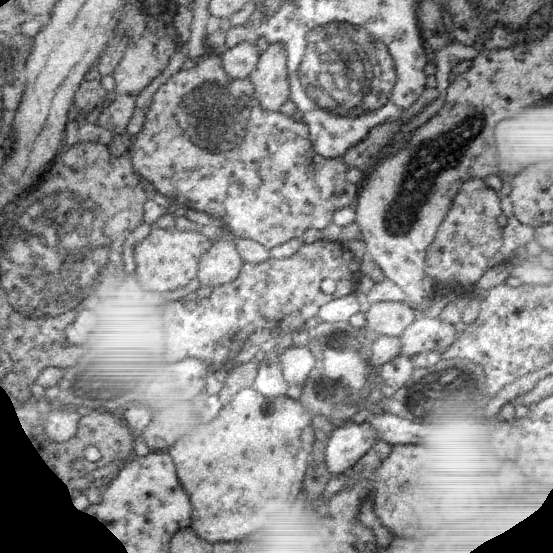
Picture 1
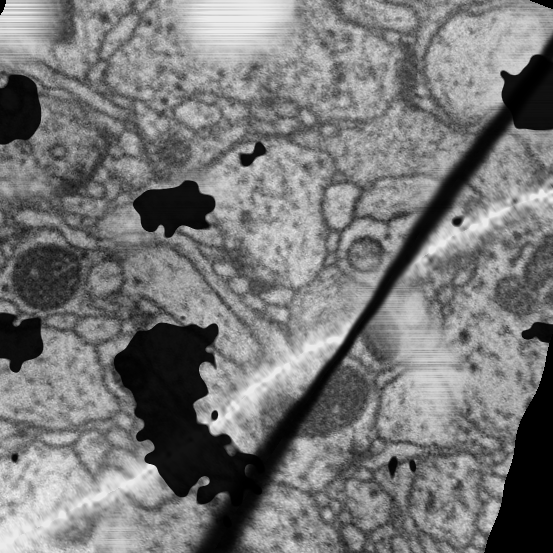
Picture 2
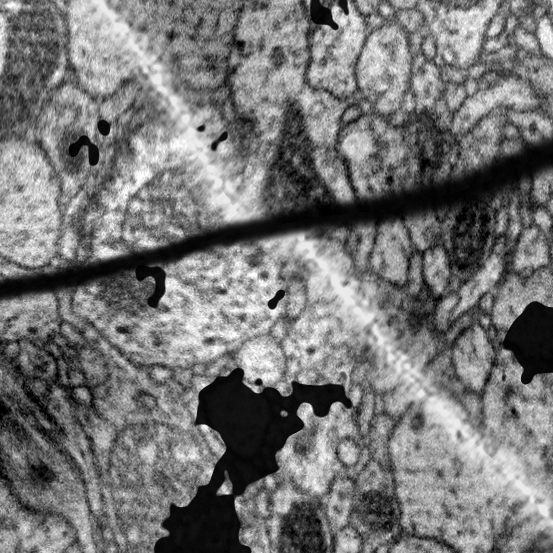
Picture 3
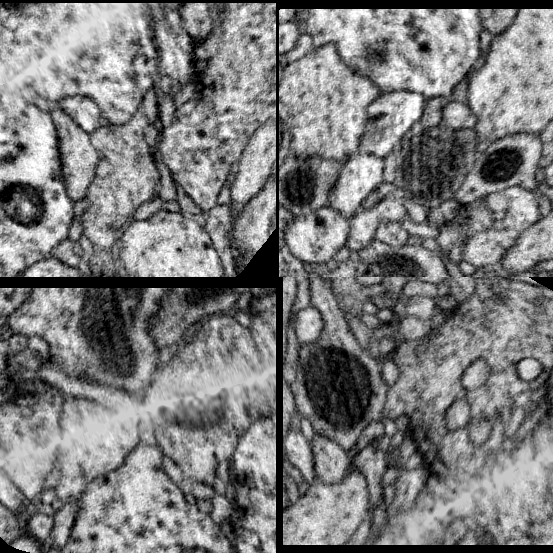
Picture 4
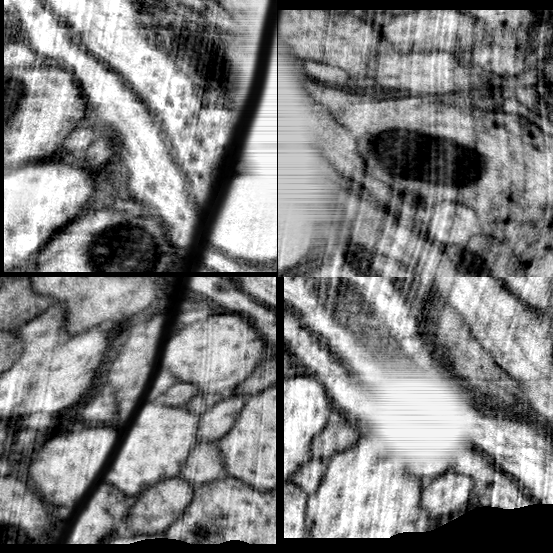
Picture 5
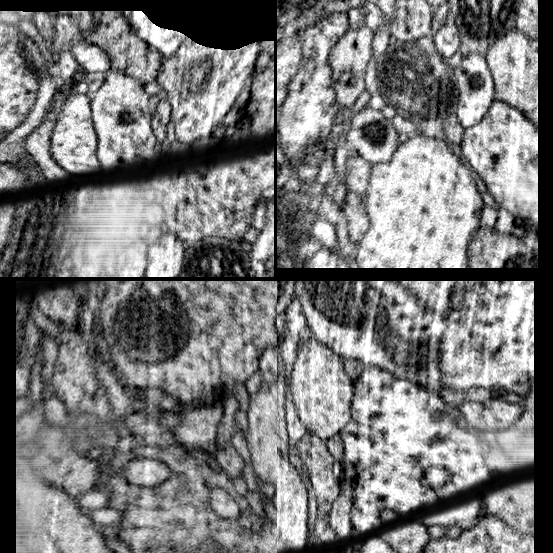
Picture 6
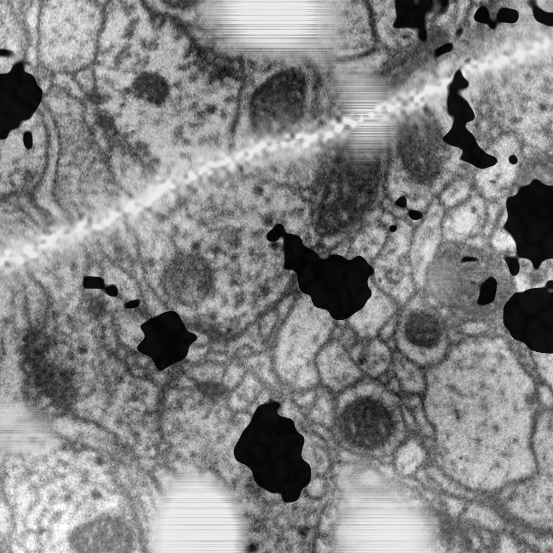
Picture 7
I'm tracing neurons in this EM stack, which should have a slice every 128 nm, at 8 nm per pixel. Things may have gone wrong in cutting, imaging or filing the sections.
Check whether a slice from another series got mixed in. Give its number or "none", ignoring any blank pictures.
5

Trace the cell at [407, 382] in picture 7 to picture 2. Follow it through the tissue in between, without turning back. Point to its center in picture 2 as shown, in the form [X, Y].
[93, 330]

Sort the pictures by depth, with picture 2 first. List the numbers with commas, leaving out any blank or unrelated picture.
2, 4, 7, 6, 1, 3

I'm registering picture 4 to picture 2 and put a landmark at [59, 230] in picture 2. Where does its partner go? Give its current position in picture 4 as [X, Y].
[377, 410]

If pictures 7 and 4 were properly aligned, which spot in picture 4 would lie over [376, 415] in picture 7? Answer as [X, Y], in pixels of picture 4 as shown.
[329, 389]

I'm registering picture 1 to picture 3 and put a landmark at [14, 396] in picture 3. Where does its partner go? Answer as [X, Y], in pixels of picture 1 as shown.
[47, 86]

